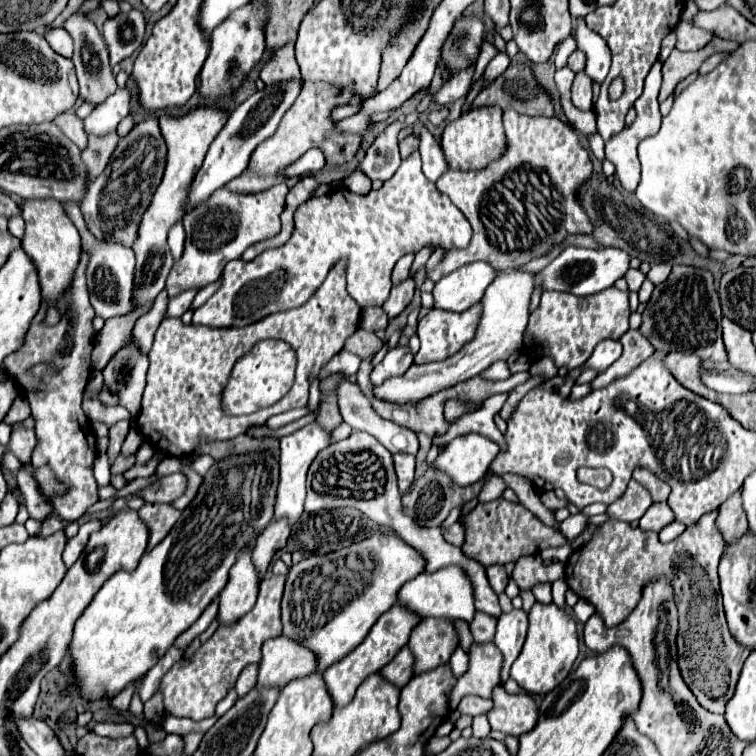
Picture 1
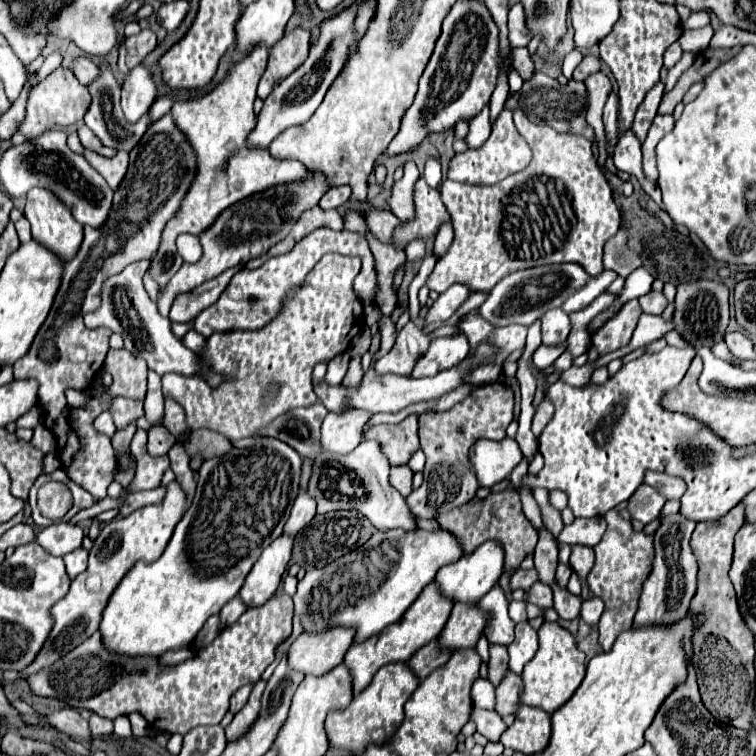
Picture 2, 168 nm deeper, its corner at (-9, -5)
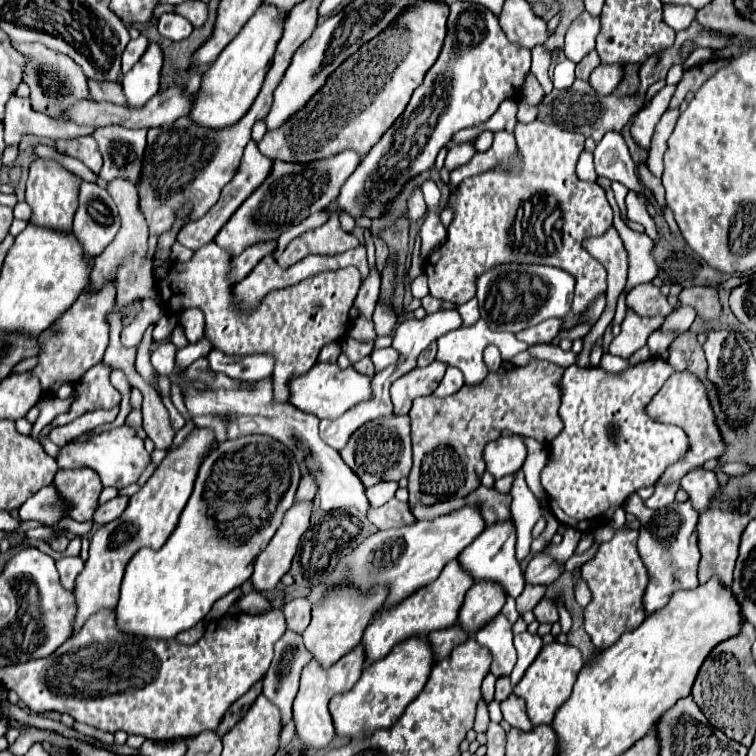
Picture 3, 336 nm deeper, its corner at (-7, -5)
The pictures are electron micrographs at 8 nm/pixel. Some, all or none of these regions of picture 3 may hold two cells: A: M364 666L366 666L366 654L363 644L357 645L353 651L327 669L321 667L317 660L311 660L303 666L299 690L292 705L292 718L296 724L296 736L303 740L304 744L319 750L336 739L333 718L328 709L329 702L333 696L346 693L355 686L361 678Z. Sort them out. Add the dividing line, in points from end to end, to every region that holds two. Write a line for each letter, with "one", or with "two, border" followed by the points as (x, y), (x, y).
A: one

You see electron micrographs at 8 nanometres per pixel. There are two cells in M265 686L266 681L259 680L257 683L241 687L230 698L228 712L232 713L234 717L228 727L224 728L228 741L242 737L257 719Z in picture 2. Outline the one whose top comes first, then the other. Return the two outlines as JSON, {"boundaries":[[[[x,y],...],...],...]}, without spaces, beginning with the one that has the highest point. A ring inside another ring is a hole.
{"boundaries":[[[[259,680],[253,684],[248,701],[242,709],[234,715],[233,720],[227,728],[224,728],[228,741],[234,741],[234,738],[242,737],[246,730],[251,727],[255,719],[259,716],[262,693],[264,692],[266,681]]],[[[253,684],[245,685],[235,692],[235,694],[230,698],[230,707],[228,712],[232,713],[232,715],[236,715],[236,713],[242,709],[242,707],[248,701],[252,687]]]]}

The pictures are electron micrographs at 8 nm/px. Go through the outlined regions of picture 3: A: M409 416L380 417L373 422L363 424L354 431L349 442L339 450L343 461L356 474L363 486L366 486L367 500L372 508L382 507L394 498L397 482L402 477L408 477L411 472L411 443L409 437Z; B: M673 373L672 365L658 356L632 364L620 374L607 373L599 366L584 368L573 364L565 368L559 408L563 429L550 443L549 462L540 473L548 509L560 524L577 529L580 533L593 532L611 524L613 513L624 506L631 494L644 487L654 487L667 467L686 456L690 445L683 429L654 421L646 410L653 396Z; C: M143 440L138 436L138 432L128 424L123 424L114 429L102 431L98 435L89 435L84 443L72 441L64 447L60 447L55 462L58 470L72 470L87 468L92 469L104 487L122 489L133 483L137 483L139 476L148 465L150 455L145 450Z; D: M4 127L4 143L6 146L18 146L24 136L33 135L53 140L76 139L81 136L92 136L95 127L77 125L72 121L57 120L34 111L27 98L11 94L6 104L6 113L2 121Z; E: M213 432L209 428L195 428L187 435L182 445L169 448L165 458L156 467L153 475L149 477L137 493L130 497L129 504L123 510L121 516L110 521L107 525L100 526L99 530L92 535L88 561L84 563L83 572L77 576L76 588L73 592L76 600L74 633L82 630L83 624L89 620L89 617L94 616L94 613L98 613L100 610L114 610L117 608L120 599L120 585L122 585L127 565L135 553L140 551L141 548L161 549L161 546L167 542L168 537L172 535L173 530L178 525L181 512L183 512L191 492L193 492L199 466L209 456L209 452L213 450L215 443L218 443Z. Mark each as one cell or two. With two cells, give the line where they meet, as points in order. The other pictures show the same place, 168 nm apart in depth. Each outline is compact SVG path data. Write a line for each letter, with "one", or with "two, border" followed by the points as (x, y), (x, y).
A: two, border (396, 482), (384, 480), (366, 488)
B: one
C: one
D: one
E: one

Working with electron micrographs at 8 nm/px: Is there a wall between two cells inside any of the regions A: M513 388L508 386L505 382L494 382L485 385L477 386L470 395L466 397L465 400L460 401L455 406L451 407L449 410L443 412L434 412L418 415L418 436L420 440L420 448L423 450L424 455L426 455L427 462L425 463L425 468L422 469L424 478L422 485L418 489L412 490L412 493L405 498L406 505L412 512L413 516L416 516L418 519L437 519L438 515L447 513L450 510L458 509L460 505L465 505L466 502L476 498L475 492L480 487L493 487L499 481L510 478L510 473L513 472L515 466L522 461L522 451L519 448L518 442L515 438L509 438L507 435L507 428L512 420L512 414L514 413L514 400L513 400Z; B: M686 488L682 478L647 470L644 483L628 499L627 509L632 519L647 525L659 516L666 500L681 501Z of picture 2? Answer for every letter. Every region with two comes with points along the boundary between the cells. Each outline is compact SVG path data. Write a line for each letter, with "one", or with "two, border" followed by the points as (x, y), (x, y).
A: two, border (508, 436), (500, 439), (479, 438), (468, 450), (470, 468), (479, 487)
B: two, border (644, 481), (655, 488), (666, 499)

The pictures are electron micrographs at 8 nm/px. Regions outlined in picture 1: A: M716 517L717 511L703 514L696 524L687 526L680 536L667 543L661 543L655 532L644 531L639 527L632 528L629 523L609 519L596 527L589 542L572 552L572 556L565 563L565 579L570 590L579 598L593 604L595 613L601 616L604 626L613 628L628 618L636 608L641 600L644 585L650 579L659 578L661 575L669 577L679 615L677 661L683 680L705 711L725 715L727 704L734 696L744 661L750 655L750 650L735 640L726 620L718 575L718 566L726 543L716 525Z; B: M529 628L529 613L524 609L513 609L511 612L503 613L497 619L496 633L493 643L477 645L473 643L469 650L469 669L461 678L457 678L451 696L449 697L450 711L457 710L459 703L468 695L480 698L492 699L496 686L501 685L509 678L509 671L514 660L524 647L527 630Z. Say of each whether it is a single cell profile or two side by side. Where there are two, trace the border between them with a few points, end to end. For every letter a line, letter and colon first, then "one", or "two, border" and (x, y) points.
A: one
B: two, border (493, 642), (503, 655), (503, 664), (500, 672), (503, 680)

